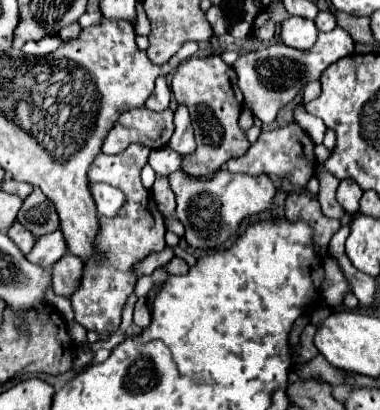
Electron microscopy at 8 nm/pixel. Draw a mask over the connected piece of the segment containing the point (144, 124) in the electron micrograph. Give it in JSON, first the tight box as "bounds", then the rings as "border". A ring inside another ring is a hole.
{"bounds":[102,108,174,154],"border":[[[146,108],[126,110],[114,128],[108,132],[102,152],[104,154],[120,154],[130,144],[142,144],[148,148],[162,148],[168,144],[174,124],[172,110],[164,110],[162,114],[154,114]]]}

